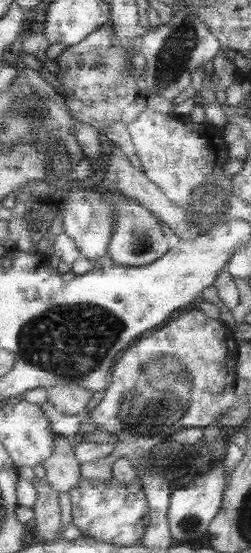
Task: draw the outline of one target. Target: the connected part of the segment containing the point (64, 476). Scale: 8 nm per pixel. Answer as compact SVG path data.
M58 435L56 438L55 449L51 457L43 464L45 467L46 479L58 492L68 491L73 492L75 488L79 487L82 477L82 463L77 457L77 449L72 445L72 439Z

